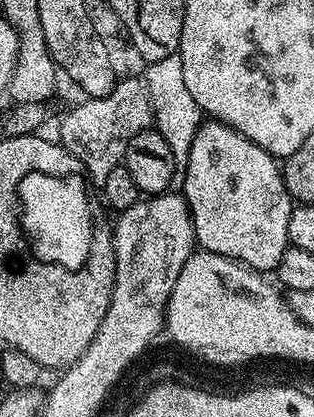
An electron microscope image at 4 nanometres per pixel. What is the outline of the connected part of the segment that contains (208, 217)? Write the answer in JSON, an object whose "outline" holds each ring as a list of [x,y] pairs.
{"outline":[[[202,120],[200,127],[195,131],[195,143],[191,143],[187,159],[183,196],[193,217],[196,244],[204,252],[230,257],[231,260],[240,261],[242,265],[258,271],[273,271],[276,270],[279,259],[283,259],[285,250],[290,248],[287,223],[291,219],[295,202],[289,196],[285,181],[281,178],[278,158],[263,151],[263,147],[251,143],[251,139],[247,139],[222,121]]]}

